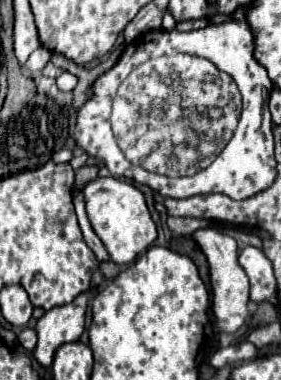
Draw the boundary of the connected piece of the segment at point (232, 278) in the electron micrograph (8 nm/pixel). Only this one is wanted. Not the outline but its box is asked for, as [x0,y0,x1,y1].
[193,228,251,334]

